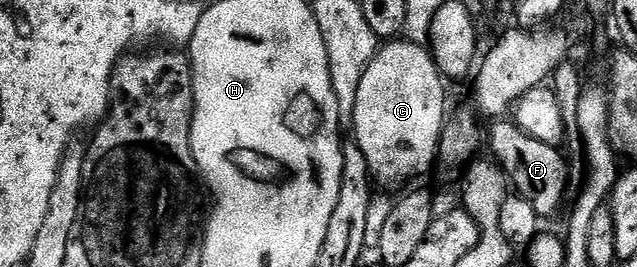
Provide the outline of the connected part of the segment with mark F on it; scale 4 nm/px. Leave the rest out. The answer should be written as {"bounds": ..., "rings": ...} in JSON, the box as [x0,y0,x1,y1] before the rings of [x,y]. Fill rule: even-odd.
{"bounds":[487,118,565,217],"rings":[[[497,118],[493,124],[487,128],[487,144],[493,147],[496,163],[505,173],[512,191],[521,196],[531,204],[536,210],[538,217],[553,216],[557,212],[557,207],[561,204],[561,199],[565,196],[565,160],[557,153],[558,149],[547,142],[541,142],[539,138],[533,138],[519,127],[516,122],[509,118]]]}

